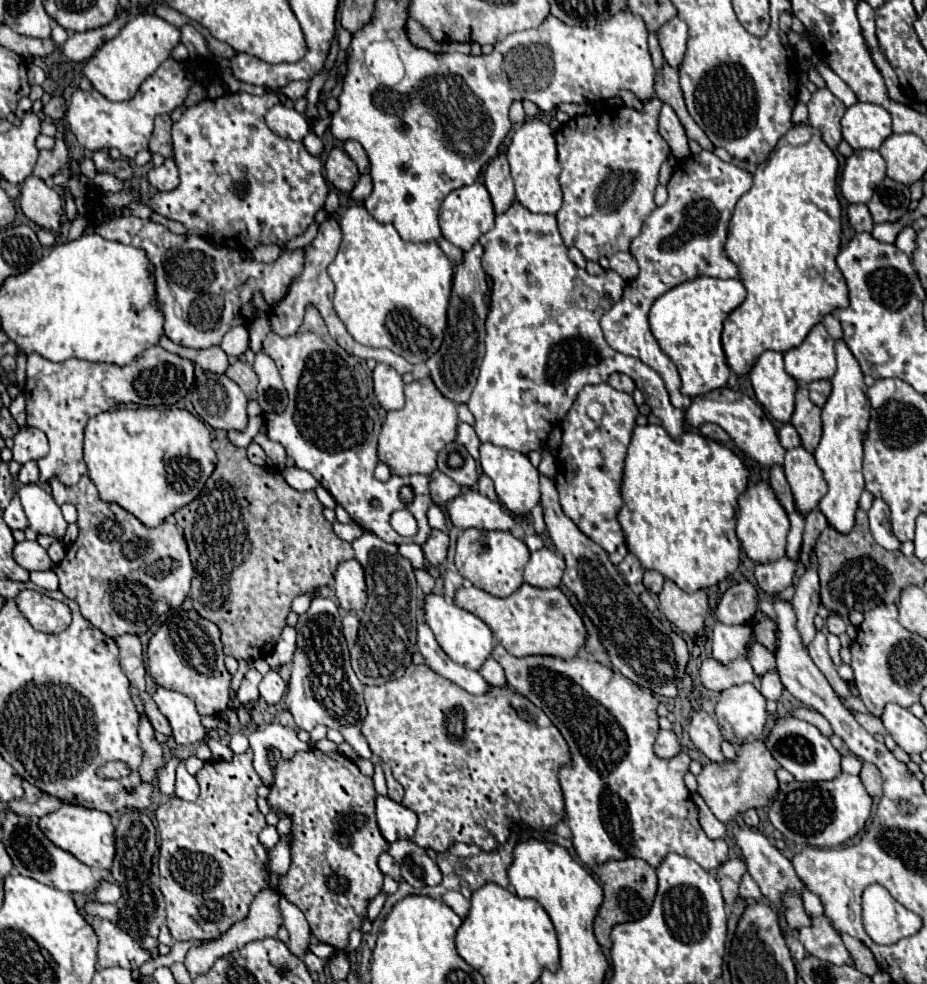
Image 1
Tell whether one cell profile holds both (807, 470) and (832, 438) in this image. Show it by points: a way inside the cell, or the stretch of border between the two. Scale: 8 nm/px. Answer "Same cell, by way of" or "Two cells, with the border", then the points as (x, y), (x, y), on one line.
Two cells, with the border (814, 453), (815, 460), (817, 461), (819, 468), (821, 468), (825, 482), (828, 486), (827, 493), (825, 494), (825, 496), (821, 498), (818, 507)

